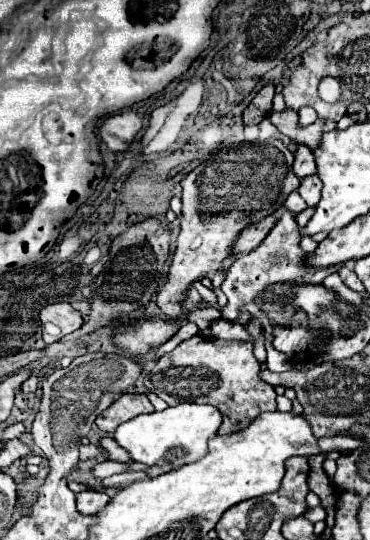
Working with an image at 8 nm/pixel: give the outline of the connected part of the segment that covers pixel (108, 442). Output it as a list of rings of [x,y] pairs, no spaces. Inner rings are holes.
[[[103,435],[99,439],[99,447],[105,451],[107,461],[129,461],[131,457],[127,455],[127,451],[111,437],[111,435]]]

